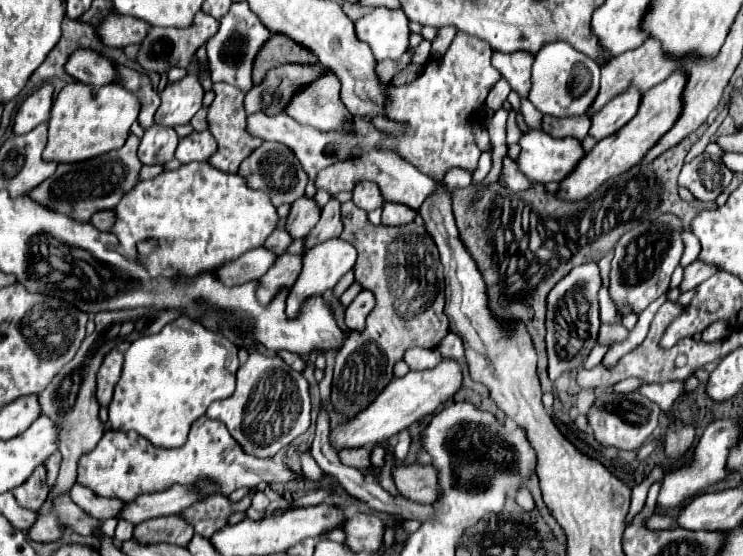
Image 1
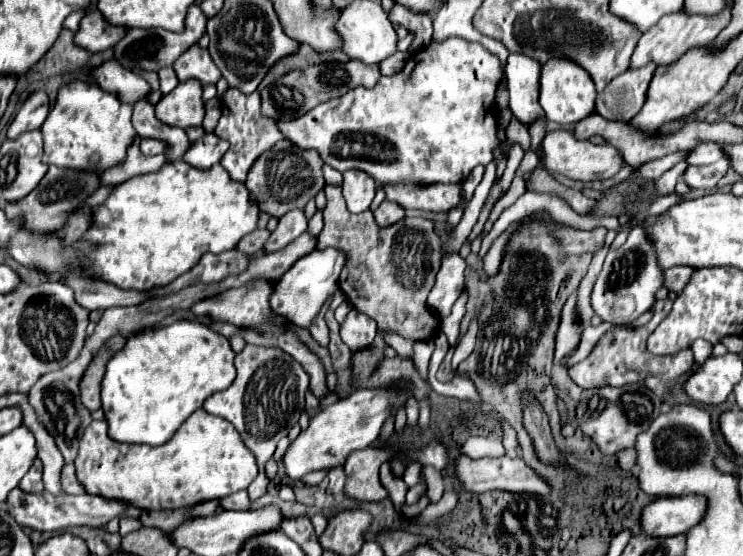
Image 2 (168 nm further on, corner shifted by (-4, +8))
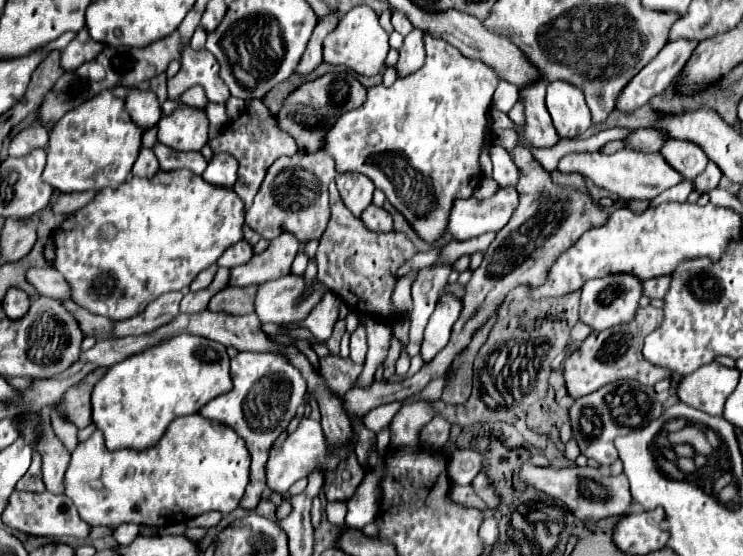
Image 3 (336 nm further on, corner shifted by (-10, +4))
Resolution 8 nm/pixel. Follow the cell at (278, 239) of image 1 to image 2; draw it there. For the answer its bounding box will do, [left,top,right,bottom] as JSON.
[237,228,271,254]

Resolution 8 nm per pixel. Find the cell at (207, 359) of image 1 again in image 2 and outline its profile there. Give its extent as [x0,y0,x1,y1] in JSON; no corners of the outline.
[101,318,235,446]

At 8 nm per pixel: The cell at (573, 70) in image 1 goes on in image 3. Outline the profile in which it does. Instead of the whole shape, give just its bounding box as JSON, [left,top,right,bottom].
[547,82,591,138]

